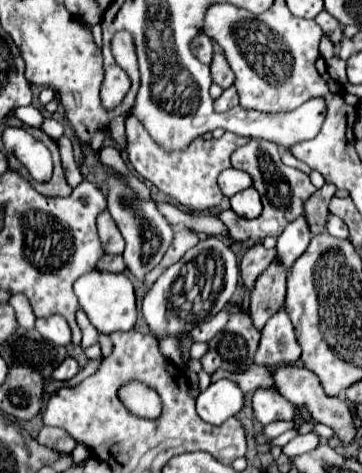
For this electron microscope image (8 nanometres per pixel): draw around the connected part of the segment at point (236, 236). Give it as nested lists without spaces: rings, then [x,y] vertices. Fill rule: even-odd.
[[[251,140],[249,144],[241,146],[241,148],[237,148],[233,152],[231,164],[235,168],[241,168],[241,170],[245,170],[245,172],[251,174],[253,184],[255,184],[257,192],[261,194],[261,202],[263,202],[263,212],[261,212],[259,218],[245,219],[237,216],[232,209],[223,210],[223,212],[217,214],[217,218],[227,228],[227,236],[233,242],[245,242],[245,240],[257,240],[259,242],[265,236],[279,236],[289,222],[293,222],[295,218],[299,218],[303,214],[305,202],[315,192],[315,186],[311,184],[311,180],[309,180],[307,174],[303,174],[297,168],[289,168],[289,166],[285,166],[281,162],[277,144],[273,144],[273,142]]]

